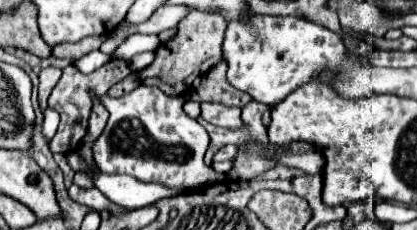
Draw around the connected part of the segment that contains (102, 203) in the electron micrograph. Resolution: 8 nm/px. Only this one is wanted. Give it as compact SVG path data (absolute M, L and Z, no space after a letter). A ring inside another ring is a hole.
M71 185L69 187L69 197L73 199L73 201L77 201L77 203L81 203L81 205L87 205L87 207L93 207L93 209L99 209L99 211L103 211L103 209L107 209L109 213L125 213L127 209L121 209L119 205L115 205L115 203L111 203L107 197L103 197L103 193L99 191L99 189L81 189L81 187L77 187L77 185Z

